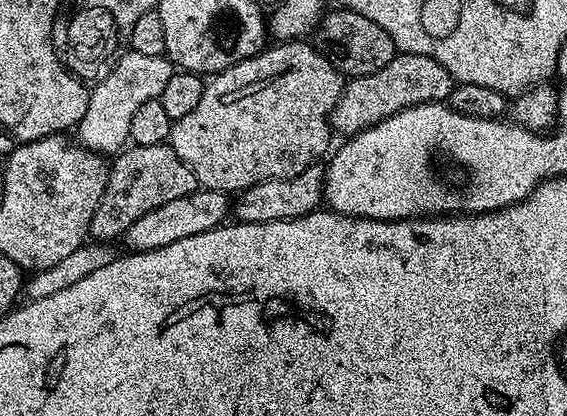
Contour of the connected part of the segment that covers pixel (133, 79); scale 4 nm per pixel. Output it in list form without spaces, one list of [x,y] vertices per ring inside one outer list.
[[[133,50],[121,53],[109,74],[91,87],[86,116],[82,116],[74,130],[79,145],[105,156],[125,149],[130,142],[130,120],[134,120],[134,112],[138,112],[146,100],[160,97],[173,72],[174,67],[165,56],[142,56],[142,52]]]

